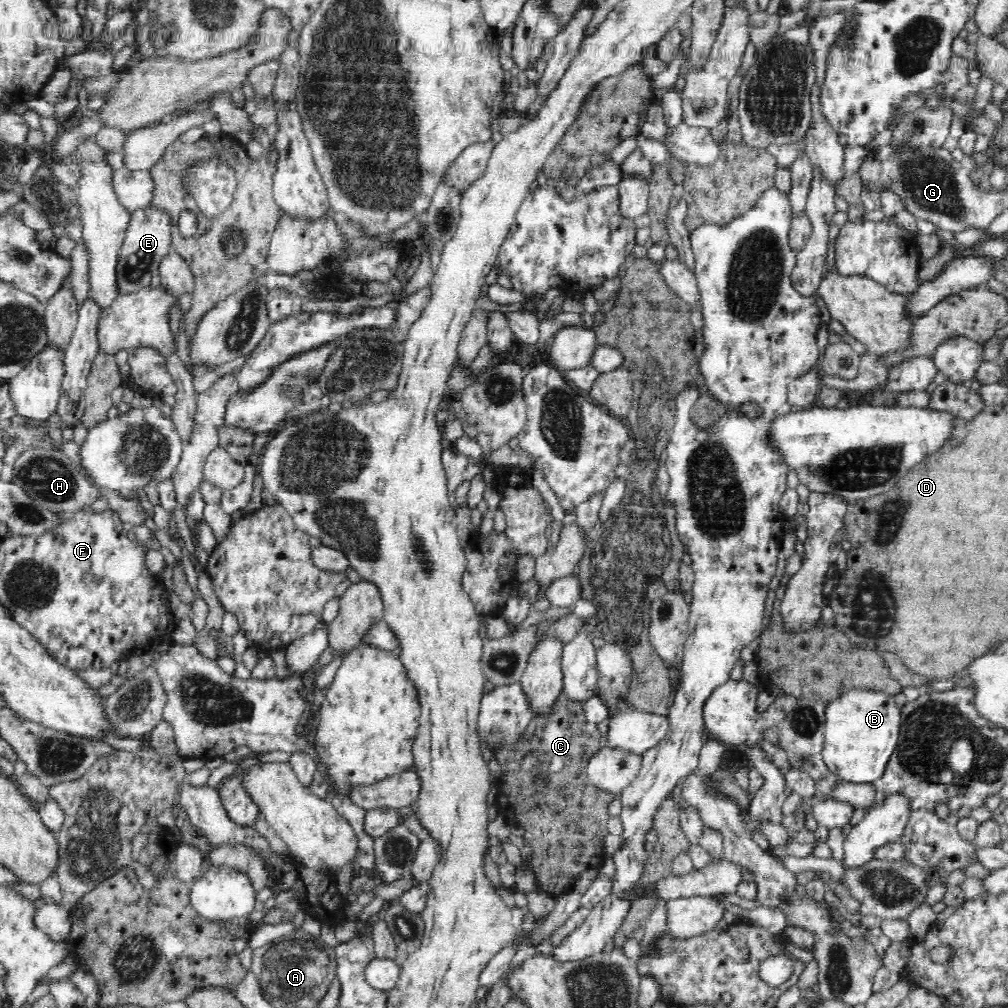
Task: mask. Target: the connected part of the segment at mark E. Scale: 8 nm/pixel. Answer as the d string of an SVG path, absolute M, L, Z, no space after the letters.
M164 207L136 209L130 216L130 226L126 230L126 240L118 252L118 287L120 294L130 294L152 284L152 278L158 276L162 260L173 251L172 217Z

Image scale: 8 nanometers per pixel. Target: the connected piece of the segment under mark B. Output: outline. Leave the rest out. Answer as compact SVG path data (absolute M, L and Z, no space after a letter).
M850 689L839 695L826 708L824 762L843 781L873 783L882 778L898 744L901 728L901 709L894 697L872 689Z

